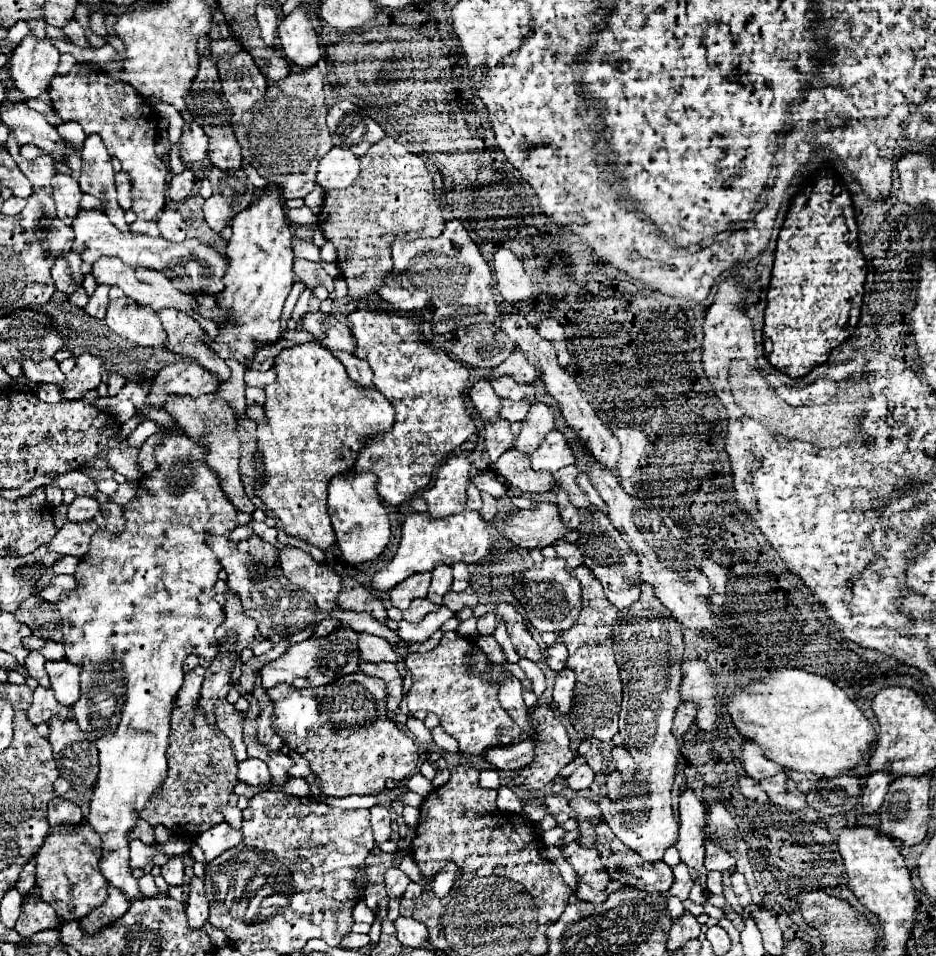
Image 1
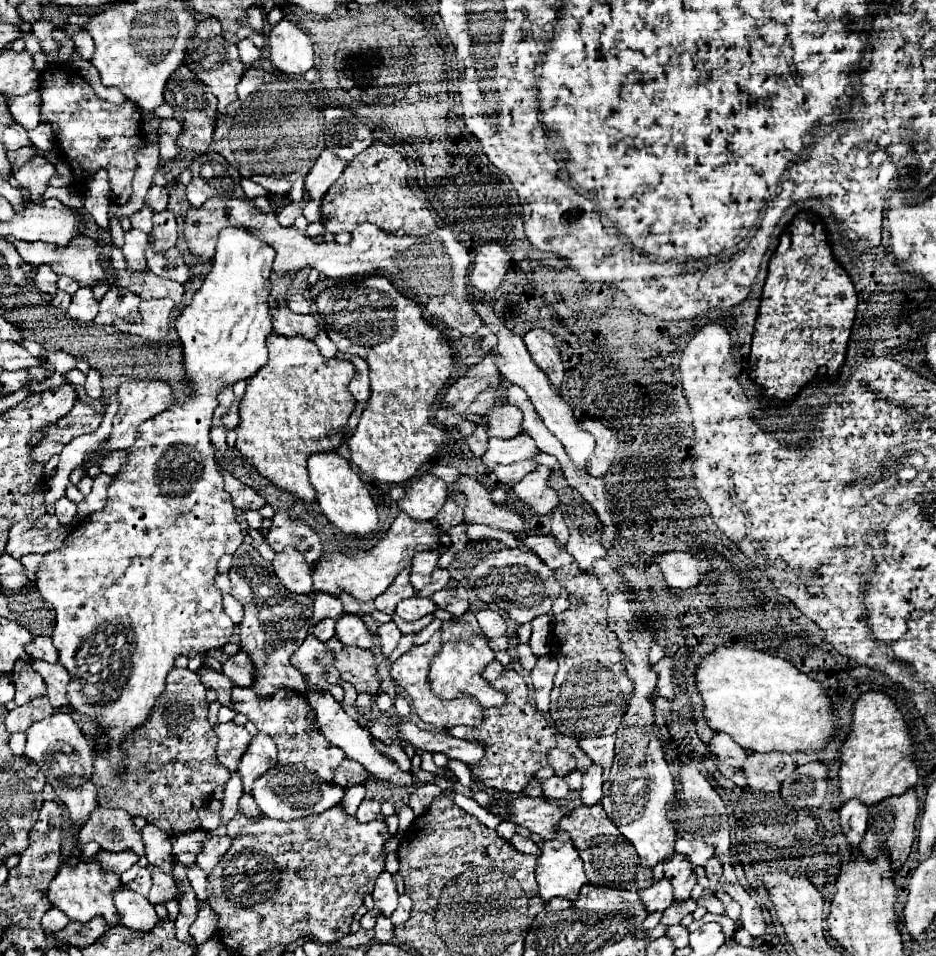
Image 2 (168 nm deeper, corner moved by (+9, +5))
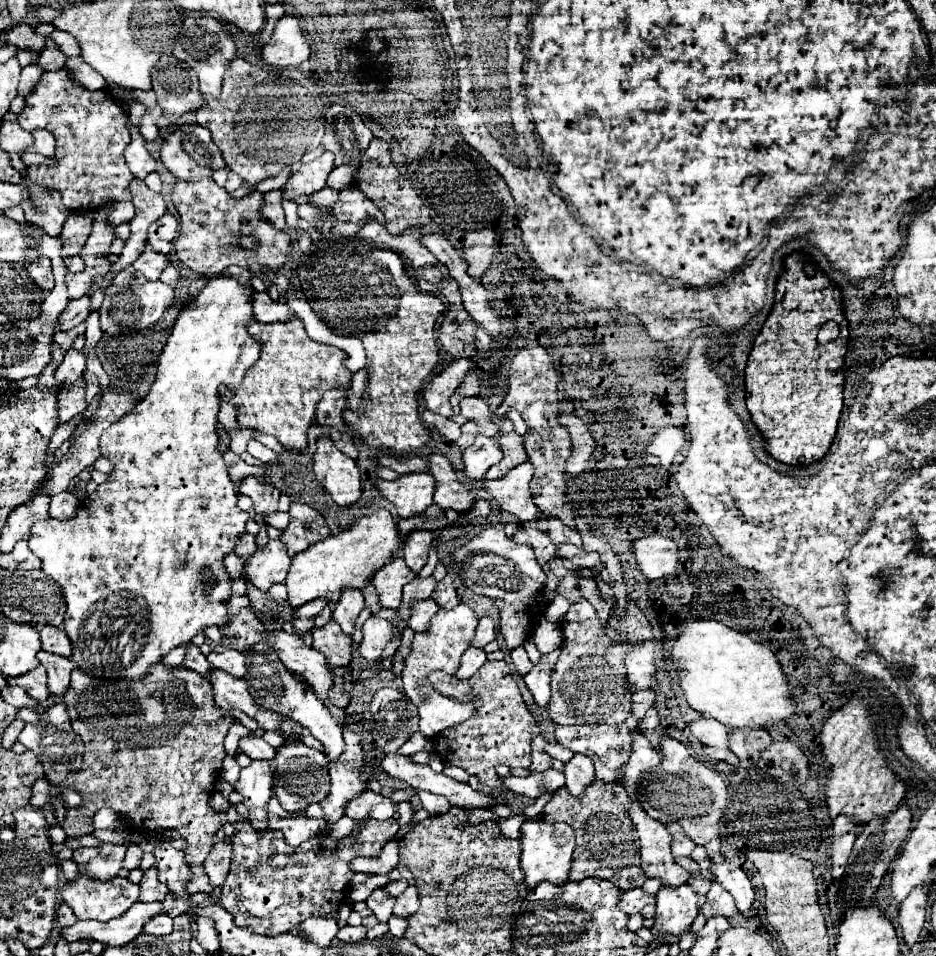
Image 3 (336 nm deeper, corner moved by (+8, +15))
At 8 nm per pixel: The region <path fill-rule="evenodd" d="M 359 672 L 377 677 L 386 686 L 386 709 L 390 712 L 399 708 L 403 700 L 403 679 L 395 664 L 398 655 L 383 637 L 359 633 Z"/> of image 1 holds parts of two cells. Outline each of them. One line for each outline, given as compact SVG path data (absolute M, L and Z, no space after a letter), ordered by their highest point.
M359 633L358 649L360 660L367 660L369 663L397 663L398 655L395 650L383 637Z
M367 660L359 661L359 672L370 677L377 677L384 681L386 686L386 709L390 712L399 708L403 700L403 679L396 663L382 662L369 663Z

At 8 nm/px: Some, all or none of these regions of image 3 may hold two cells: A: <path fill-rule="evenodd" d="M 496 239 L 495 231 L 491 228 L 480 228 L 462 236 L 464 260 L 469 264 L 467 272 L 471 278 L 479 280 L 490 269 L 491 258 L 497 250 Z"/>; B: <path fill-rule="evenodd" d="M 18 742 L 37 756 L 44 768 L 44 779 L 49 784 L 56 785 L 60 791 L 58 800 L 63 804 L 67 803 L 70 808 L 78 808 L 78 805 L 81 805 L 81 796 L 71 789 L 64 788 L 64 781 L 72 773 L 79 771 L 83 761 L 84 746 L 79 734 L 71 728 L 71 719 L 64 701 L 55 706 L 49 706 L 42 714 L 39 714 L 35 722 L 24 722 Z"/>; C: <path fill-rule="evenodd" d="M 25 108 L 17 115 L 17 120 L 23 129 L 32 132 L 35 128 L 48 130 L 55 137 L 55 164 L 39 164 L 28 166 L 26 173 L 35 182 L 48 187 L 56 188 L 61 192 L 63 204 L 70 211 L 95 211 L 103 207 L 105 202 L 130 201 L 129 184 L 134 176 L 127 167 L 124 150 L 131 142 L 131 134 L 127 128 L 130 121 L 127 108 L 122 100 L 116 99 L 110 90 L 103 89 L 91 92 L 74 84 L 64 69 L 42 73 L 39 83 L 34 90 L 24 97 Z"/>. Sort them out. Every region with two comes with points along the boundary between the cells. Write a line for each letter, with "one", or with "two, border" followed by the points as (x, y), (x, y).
A: one
B: one
C: one

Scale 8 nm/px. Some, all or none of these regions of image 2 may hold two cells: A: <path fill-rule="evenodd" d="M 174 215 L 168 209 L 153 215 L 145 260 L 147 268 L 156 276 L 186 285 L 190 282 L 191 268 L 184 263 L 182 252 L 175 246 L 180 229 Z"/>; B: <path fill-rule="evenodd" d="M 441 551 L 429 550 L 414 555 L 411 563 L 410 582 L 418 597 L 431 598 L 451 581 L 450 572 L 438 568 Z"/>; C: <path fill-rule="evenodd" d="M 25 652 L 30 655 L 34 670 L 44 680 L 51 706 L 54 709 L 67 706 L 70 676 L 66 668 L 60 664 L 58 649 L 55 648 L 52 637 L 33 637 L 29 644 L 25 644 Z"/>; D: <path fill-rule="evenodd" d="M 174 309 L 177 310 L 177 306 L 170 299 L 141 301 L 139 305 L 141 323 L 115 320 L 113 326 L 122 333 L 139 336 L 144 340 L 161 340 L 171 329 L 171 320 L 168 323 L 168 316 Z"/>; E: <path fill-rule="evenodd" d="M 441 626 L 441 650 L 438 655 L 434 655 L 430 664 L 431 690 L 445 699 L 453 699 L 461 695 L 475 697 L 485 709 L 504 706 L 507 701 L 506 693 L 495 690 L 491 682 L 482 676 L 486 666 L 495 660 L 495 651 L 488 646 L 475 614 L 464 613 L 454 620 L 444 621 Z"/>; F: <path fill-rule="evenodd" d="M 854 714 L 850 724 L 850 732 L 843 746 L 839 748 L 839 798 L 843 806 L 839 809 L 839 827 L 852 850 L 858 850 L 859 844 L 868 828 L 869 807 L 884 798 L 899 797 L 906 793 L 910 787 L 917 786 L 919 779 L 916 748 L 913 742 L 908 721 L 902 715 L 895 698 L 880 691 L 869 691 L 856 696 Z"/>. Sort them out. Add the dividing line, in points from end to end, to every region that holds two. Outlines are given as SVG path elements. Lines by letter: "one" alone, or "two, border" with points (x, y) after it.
A: two, border (149, 242), (159, 251), (164, 251), (174, 245)
B: two, border (436, 566), (431, 573), (431, 581), (417, 591)
C: two, border (31, 661), (34, 659), (45, 660), (49, 663), (59, 661)
D: one
E: one
F: two, border (843, 803), (852, 797), (858, 797), (869, 806)

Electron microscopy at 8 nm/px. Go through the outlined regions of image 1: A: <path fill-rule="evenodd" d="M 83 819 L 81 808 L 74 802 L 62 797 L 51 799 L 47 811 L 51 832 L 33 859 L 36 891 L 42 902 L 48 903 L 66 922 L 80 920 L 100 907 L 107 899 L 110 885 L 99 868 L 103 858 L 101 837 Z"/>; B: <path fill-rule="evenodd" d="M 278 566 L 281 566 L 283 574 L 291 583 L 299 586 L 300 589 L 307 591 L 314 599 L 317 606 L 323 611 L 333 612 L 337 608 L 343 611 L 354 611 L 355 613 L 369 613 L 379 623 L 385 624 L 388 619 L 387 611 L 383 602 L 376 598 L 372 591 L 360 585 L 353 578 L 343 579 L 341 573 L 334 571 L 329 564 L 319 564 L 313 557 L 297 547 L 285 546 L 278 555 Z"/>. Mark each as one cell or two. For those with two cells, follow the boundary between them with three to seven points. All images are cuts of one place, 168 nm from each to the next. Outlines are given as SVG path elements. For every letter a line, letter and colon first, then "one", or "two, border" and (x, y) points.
A: two, border (83, 822), (78, 825), (58, 825), (51, 829)
B: two, border (342, 580), (339, 592), (335, 597), (338, 607)

